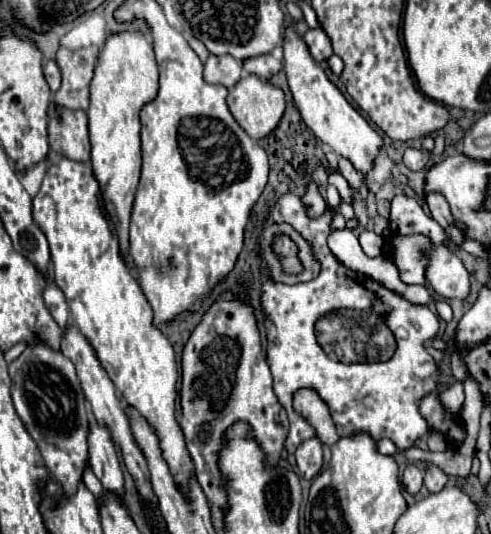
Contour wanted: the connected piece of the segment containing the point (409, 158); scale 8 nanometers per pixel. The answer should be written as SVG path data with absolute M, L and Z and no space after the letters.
M408 148L404 152L404 164L410 168L410 170L424 170L426 164L428 164L428 152L424 150L416 150L416 148Z

